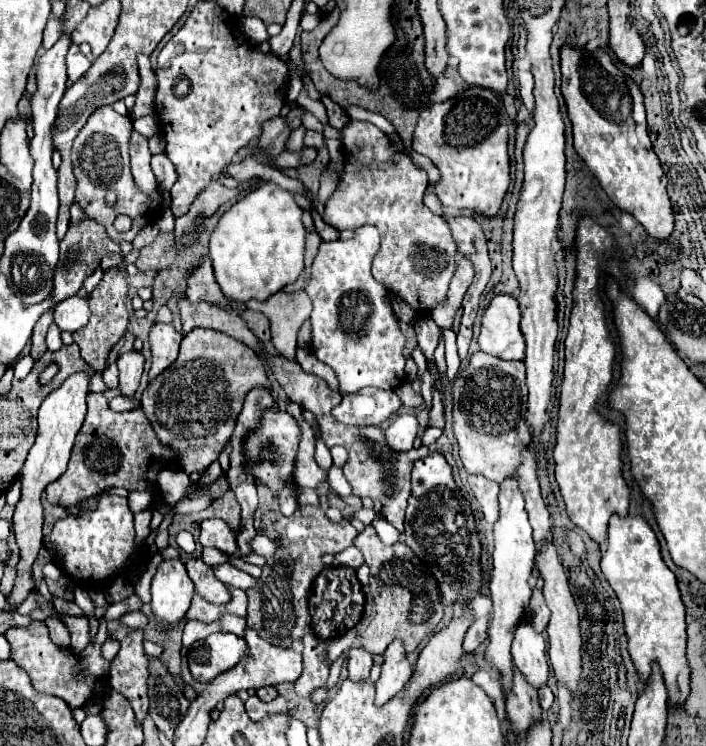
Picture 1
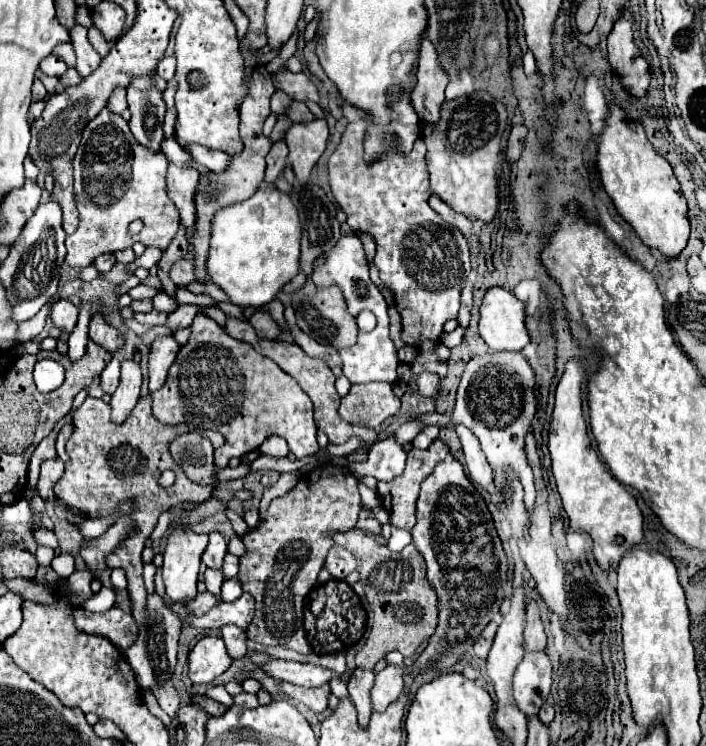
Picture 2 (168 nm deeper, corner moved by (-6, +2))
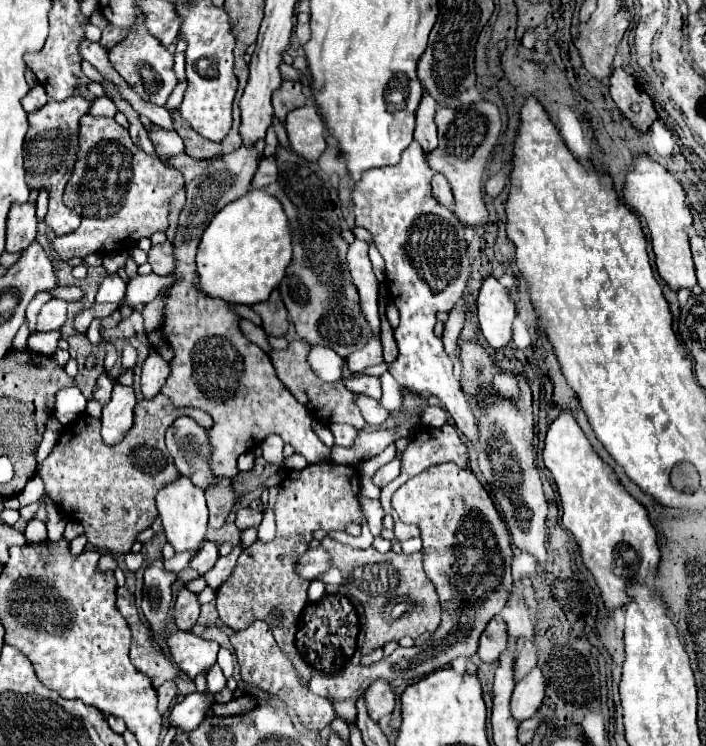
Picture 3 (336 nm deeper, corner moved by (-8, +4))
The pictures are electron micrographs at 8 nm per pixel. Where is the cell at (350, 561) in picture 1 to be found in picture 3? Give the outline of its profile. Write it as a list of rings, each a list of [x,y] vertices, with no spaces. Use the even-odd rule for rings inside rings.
[[[322,547],[308,549],[296,563],[296,575],[300,575],[302,579],[308,579],[308,581],[316,579],[326,569],[330,569],[330,559]]]

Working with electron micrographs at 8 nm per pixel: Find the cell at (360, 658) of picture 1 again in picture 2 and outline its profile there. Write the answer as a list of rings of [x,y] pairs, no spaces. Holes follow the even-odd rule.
[[[356,667],[350,681],[348,681],[348,691],[350,697],[356,705],[358,711],[358,721],[364,725],[370,721],[370,713],[372,713],[372,705],[370,705],[370,689],[374,687],[374,673],[368,669],[360,669]]]

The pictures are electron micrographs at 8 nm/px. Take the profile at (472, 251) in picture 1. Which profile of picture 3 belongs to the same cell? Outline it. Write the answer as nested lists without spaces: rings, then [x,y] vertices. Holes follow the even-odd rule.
[[[434,173],[434,177],[432,177],[432,195],[434,195],[436,201],[440,201],[444,207],[452,209],[454,197],[452,197],[452,191],[450,191],[450,183],[448,183],[448,179],[444,179],[444,175]]]

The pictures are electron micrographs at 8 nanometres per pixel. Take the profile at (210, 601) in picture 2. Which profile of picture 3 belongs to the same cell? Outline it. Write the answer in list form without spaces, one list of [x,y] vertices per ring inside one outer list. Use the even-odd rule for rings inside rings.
[[[182,589],[174,601],[174,623],[180,631],[190,631],[200,615],[200,603],[196,599],[196,593],[190,593],[188,589]]]

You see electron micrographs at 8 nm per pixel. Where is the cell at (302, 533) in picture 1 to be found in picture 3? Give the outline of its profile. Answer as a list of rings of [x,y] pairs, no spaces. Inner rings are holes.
[[[332,461],[306,465],[300,471],[288,471],[280,483],[276,513],[276,537],[270,543],[256,541],[236,561],[234,573],[218,587],[216,607],[224,625],[232,629],[244,629],[244,617],[256,617],[266,621],[278,647],[292,661],[298,679],[308,687],[312,667],[298,653],[294,635],[298,631],[298,617],[306,607],[306,589],[310,581],[294,573],[298,557],[308,551],[308,543],[314,539],[314,531],[344,531],[350,523],[362,523],[358,493],[360,477],[356,467],[338,465]]]

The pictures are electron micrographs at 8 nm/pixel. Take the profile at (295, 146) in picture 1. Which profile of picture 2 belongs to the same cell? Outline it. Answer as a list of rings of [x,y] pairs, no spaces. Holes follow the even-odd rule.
[[[280,139],[272,145],[272,149],[266,157],[266,165],[268,165],[266,167],[266,179],[264,179],[266,185],[272,185],[278,179],[278,175],[284,171],[286,157],[288,157],[288,145],[284,139]]]

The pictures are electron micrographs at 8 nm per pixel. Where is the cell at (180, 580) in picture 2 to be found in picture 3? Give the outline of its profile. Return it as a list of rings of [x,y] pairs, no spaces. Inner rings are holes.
[[[178,475],[178,479],[166,487],[162,487],[156,495],[156,509],[164,525],[164,533],[168,543],[176,549],[176,553],[182,551],[198,551],[204,543],[204,533],[208,527],[208,507],[204,499],[204,491],[196,487],[192,481],[188,481],[186,475]]]

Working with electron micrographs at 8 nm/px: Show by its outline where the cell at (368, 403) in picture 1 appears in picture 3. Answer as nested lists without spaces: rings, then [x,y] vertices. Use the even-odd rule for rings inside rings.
[[[360,395],[358,397],[358,407],[366,419],[368,425],[374,425],[374,427],[380,427],[386,419],[388,419],[388,411],[380,405],[380,401],[372,399],[372,397],[366,397],[366,395]]]

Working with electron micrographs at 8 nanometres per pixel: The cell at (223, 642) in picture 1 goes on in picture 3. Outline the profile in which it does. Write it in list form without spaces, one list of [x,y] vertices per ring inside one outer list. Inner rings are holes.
[[[172,631],[166,637],[166,641],[174,663],[192,679],[196,679],[200,671],[208,671],[216,663],[216,653],[218,653],[216,641],[208,641],[196,637],[194,633],[184,633],[184,631]]]

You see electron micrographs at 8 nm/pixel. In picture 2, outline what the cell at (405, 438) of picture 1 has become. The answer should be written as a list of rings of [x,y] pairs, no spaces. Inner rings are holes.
[[[396,435],[378,441],[374,449],[370,449],[368,459],[364,463],[352,463],[348,465],[350,473],[354,473],[356,479],[362,479],[366,475],[372,475],[380,481],[392,481],[404,471],[406,463],[406,451],[404,445],[396,441]]]

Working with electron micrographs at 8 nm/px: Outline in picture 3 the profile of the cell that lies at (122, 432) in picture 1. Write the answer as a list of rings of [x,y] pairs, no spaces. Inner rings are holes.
[[[158,393],[154,399],[140,401],[136,405],[134,425],[132,425],[130,433],[124,437],[122,443],[118,443],[114,447],[108,447],[102,443],[100,421],[92,419],[90,415],[82,415],[72,425],[66,425],[62,429],[62,435],[58,437],[58,443],[54,445],[52,453],[40,463],[38,475],[44,481],[48,495],[62,509],[62,513],[70,521],[78,521],[84,525],[86,537],[94,547],[106,549],[114,555],[130,553],[130,549],[134,545],[134,535],[148,529],[154,523],[154,519],[158,517],[158,511],[154,505],[154,495],[162,485],[172,483],[178,477],[178,471],[172,463],[172,457],[168,455],[166,445],[164,445],[164,433],[172,425],[172,421],[178,419],[180,415],[192,417],[194,421],[198,421],[198,424],[207,430],[214,424],[208,413],[194,409],[194,407],[172,407],[172,401],[166,395]]]

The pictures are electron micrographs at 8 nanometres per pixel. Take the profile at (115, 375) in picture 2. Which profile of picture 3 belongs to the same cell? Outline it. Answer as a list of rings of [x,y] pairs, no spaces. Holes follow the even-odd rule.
[[[102,375],[92,391],[92,399],[96,399],[100,405],[106,405],[108,399],[110,399],[110,393],[112,393],[112,383],[106,375]]]

